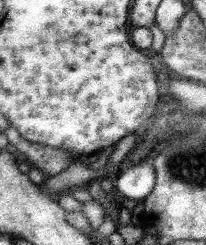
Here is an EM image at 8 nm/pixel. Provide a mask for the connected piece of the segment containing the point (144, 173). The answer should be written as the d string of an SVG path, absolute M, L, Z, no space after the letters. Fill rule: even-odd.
M142 162L140 166L138 163L130 164L114 183L117 185L117 192L142 202L155 187L155 170L148 166L148 162Z

